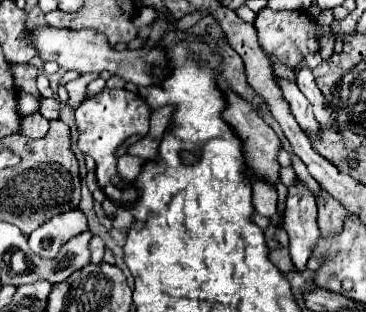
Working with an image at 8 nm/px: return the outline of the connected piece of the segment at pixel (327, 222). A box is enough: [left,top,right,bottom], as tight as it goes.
[317,189,347,237]

